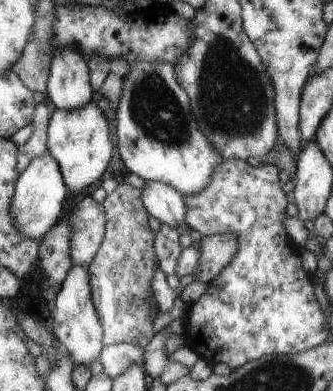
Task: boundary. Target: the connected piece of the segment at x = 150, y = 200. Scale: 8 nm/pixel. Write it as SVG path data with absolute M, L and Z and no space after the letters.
M146 181L141 189L147 211L161 224L176 229L185 223L185 199L174 187L161 181Z

